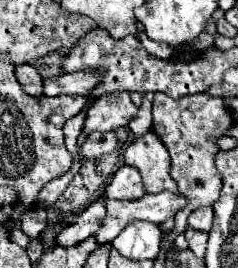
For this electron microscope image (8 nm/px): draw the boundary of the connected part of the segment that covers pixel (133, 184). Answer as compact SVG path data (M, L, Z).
M129 165L119 167L117 173L113 175L111 183L107 185L105 195L109 199L139 199L139 197L143 197L145 191L143 191L139 171Z

